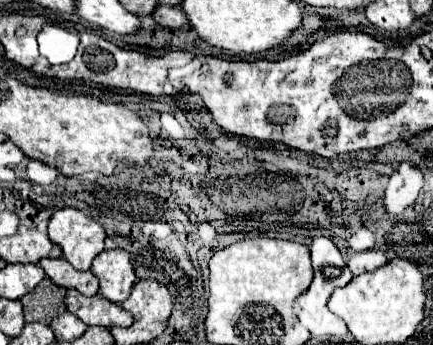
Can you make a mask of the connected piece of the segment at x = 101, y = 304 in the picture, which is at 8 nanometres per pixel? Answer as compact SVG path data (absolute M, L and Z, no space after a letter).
M67 290L65 304L71 314L75 314L85 326L131 326L133 318L129 312L125 312L119 304L105 300L101 294L95 294L91 298L81 296L77 290Z

